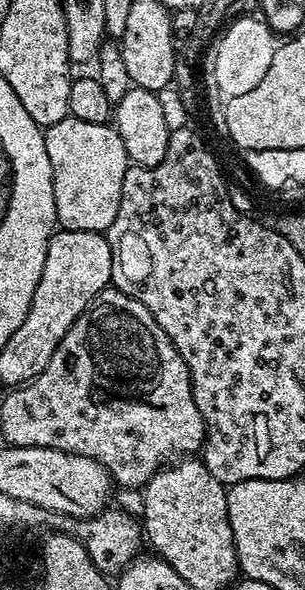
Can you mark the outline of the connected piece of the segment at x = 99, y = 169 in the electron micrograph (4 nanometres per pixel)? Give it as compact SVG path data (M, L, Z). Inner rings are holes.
M71 116L48 126L44 130L44 135L47 143L47 159L51 159L58 226L71 231L105 233L111 227L111 223L115 223L115 215L119 215L119 199L123 195L123 175L131 164L123 147L123 139L119 139L112 124L83 123L83 119Z

